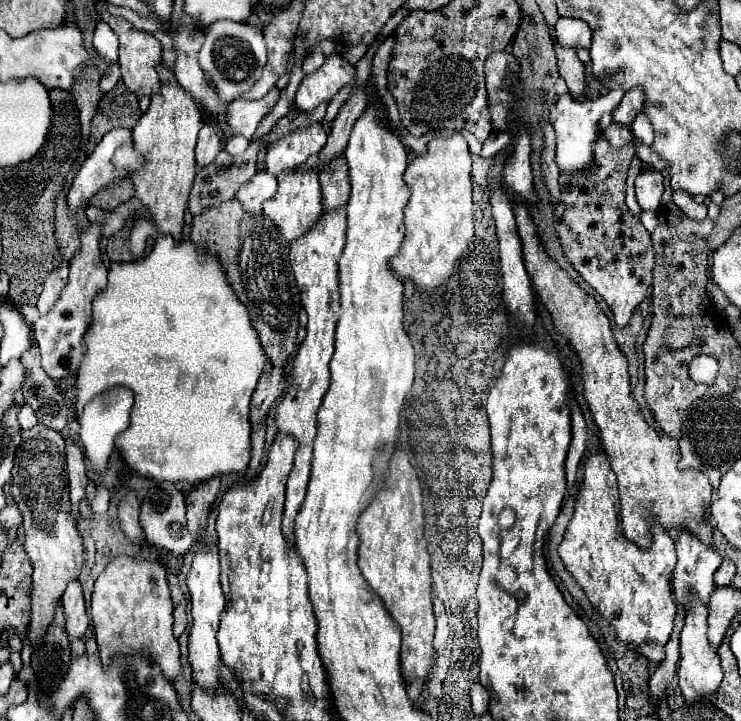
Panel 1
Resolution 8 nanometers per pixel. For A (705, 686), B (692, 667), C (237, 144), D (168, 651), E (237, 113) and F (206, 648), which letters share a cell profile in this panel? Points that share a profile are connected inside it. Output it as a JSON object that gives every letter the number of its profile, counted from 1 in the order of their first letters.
{"A":1,"B":1,"C":2,"D":3,"E":4,"F":5}

